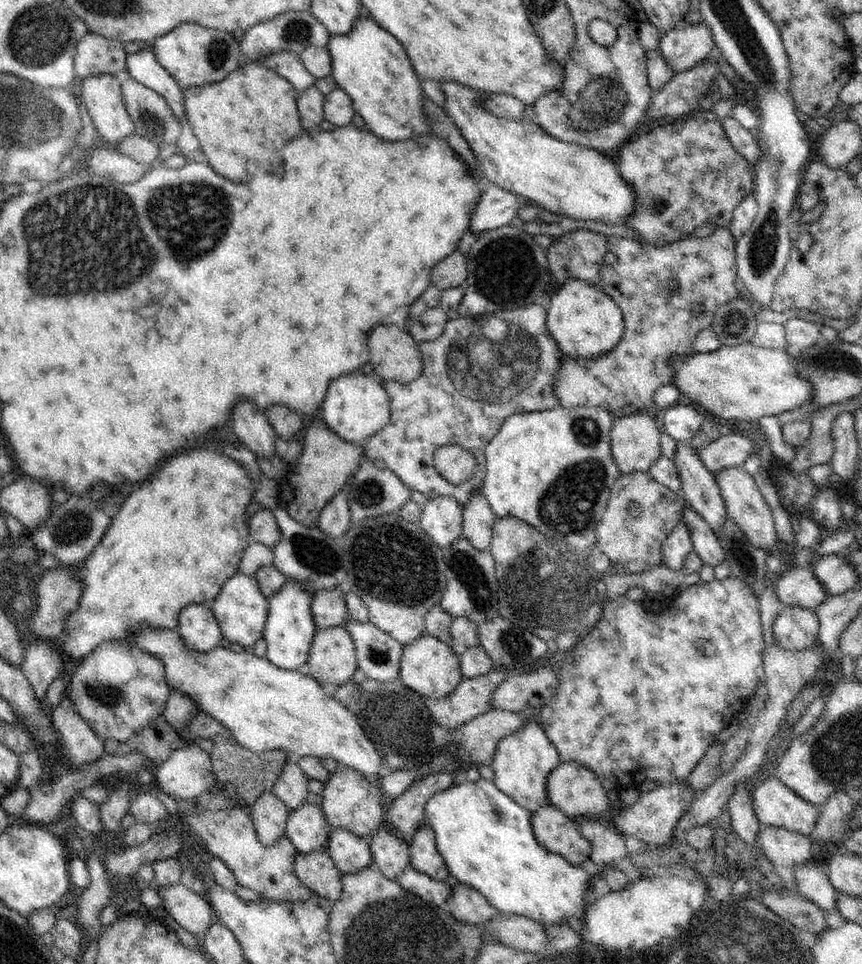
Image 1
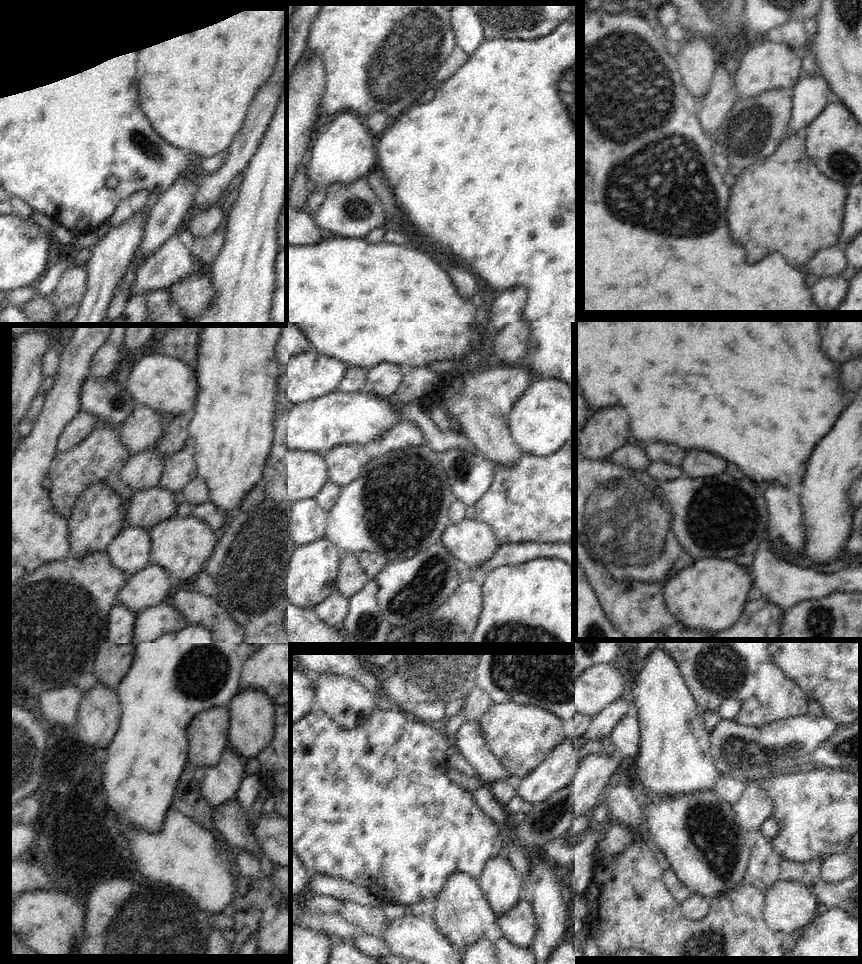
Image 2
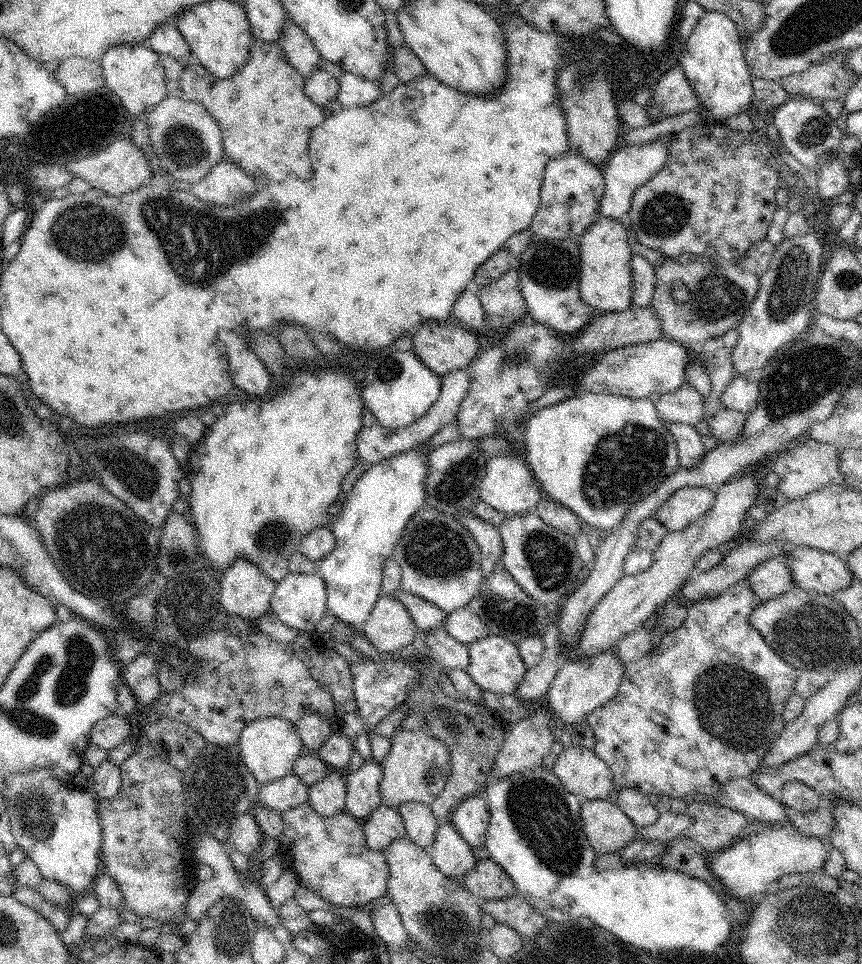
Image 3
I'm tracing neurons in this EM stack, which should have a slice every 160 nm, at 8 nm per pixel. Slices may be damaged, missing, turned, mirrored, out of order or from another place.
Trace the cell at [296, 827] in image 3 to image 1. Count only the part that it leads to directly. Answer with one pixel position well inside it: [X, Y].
[316, 870]

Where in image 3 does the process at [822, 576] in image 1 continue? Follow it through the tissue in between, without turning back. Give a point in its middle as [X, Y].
[814, 571]

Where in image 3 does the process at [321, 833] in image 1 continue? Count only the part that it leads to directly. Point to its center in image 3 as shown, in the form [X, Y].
[363, 796]

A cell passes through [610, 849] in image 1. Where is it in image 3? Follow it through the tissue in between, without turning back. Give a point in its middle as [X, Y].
[641, 810]

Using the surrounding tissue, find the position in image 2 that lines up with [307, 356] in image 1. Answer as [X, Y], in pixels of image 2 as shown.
[566, 354]

